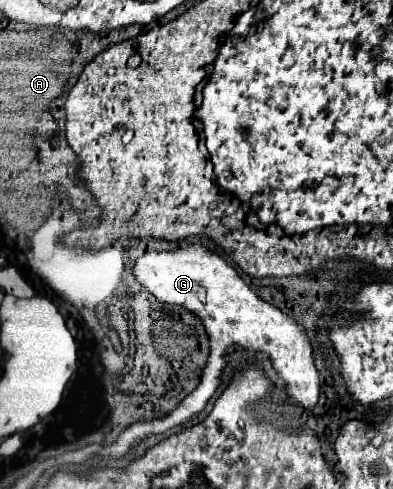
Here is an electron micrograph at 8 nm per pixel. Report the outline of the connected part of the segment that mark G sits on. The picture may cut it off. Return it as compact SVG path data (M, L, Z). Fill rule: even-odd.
M200 243L178 249L178 251L152 251L144 253L132 267L132 273L136 281L152 293L158 301L166 305L178 305L188 309L192 315L200 319L208 333L210 341L210 355L206 361L206 367L200 373L198 385L176 405L174 411L158 417L158 419L142 419L126 427L118 435L114 443L92 443L86 445L78 451L68 451L62 455L64 461L72 463L82 463L86 461L92 453L100 455L110 455L110 457L122 457L132 445L140 443L142 437L154 435L154 433L164 433L170 427L182 425L188 419L196 417L200 411L204 411L208 399L214 395L220 383L220 375L226 369L224 355L230 345L240 345L244 349L256 349L262 353L270 355L270 361L274 369L280 373L288 387L288 397L296 401L302 407L312 407L318 401L318 371L314 365L314 355L312 355L312 345L306 335L306 329L296 323L292 317L284 315L280 309L272 307L270 303L262 301L236 273L234 267L230 267L220 255L206 251Z

